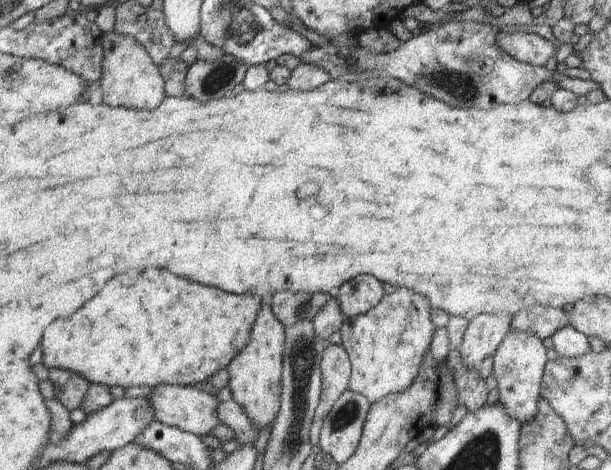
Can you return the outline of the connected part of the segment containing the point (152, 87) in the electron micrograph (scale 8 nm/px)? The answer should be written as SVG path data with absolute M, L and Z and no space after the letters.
M109 31L101 37L101 89L104 104L128 109L156 109L165 94L165 83L158 66L146 53L143 45L132 36Z

